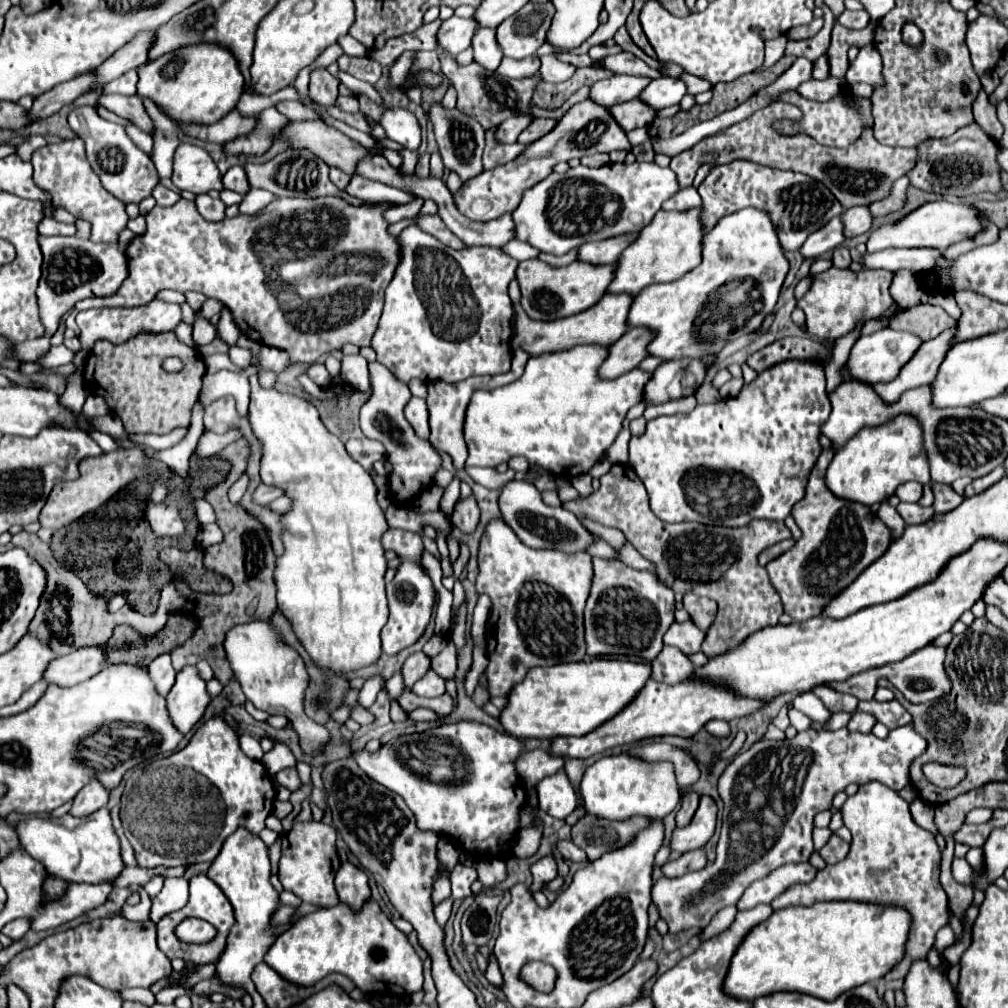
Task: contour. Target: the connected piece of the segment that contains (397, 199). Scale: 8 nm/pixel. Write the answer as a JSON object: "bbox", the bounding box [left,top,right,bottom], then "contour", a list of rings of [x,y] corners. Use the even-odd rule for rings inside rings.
{"bbox":[346,176,414,204],"contour":[[[354,176],[346,188],[348,194],[354,198],[360,198],[364,202],[390,202],[390,204],[408,204],[414,200],[412,194],[404,194],[404,190],[396,190],[394,186],[382,184],[382,182],[372,182],[360,176]]]}

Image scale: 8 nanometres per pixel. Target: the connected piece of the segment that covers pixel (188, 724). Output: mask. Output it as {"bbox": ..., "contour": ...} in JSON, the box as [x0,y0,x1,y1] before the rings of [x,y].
{"bbox":[166,666,212,734],"contour":[[[184,666],[176,676],[176,684],[166,696],[174,726],[182,734],[188,734],[192,726],[204,716],[210,700],[212,696],[206,690],[206,680],[202,680],[198,674],[198,668]]]}

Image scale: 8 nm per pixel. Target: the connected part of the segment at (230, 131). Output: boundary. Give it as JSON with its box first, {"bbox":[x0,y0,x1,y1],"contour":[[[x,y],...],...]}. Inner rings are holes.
{"bbox":[180,110,256,146],"contour":[[[232,110],[220,118],[220,122],[208,126],[180,126],[180,130],[186,136],[224,146],[224,142],[232,142],[240,138],[240,134],[250,134],[252,126],[256,126],[256,116],[242,116],[238,110]]]}

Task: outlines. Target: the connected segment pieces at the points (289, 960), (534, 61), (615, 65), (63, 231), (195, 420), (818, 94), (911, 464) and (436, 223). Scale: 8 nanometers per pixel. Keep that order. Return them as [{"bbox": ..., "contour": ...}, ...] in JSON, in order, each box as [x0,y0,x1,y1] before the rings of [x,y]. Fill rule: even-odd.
[{"bbox":[264,900,422,996],"contour":[[[374,900],[356,914],[344,904],[316,910],[298,918],[264,956],[264,962],[284,980],[298,986],[314,986],[332,972],[348,976],[368,996],[410,996],[422,990],[422,962],[402,934]],[[372,988],[372,990],[368,990]],[[388,988],[388,990],[386,990]]]},{"bbox":[498,56,540,78],"contour":[[[536,56],[524,58],[524,60],[504,58],[502,64],[498,66],[498,72],[502,76],[510,76],[510,78],[526,78],[526,76],[534,76],[534,72],[538,68],[540,68],[540,60]]]},{"bbox":[602,52,662,78],"contour":[[[618,52],[614,56],[608,56],[602,60],[602,70],[608,70],[612,74],[632,74],[632,76],[648,76],[648,78],[660,78],[662,74],[654,68],[650,68],[646,62],[636,58],[632,52]]]},{"bbox":[38,218,76,236],"contour":[[[42,218],[38,232],[44,236],[74,236],[76,234],[76,224],[64,224],[54,218]]]},{"bbox":[154,404,204,482],"contour":[[[200,404],[194,406],[194,414],[192,414],[192,424],[190,424],[190,432],[188,436],[174,448],[168,448],[168,450],[158,450],[154,452],[154,458],[156,460],[162,460],[166,466],[170,466],[178,476],[182,476],[184,482],[190,482],[190,476],[188,476],[188,460],[200,440],[204,432],[204,422],[202,422],[202,410],[200,410]]]},{"bbox":[798,78,846,102],"contour":[[[826,78],[826,80],[808,80],[804,84],[798,86],[798,94],[802,94],[804,98],[814,98],[818,102],[828,102],[828,98],[840,94],[840,90],[844,90],[846,80],[840,78]]]},{"bbox":[826,414,930,506],"contour":[[[902,414],[900,418],[894,418],[884,426],[876,426],[876,428],[868,426],[868,430],[862,430],[860,434],[856,434],[856,438],[850,438],[836,452],[826,474],[828,488],[838,498],[872,506],[892,496],[894,490],[904,482],[914,480],[920,484],[928,484],[930,470],[928,470],[928,456],[924,454],[922,440],[924,438],[922,438],[920,422],[916,422],[916,418],[910,418],[908,414]]]},{"bbox":[418,214,468,250],"contour":[[[420,214],[420,216],[418,216],[418,228],[422,228],[424,232],[436,236],[440,242],[444,242],[446,246],[450,246],[450,248],[454,248],[454,250],[464,250],[464,248],[468,248],[468,246],[464,246],[464,242],[460,242],[460,240],[444,226],[444,222],[442,222],[440,216],[422,216],[422,214]]]}]

